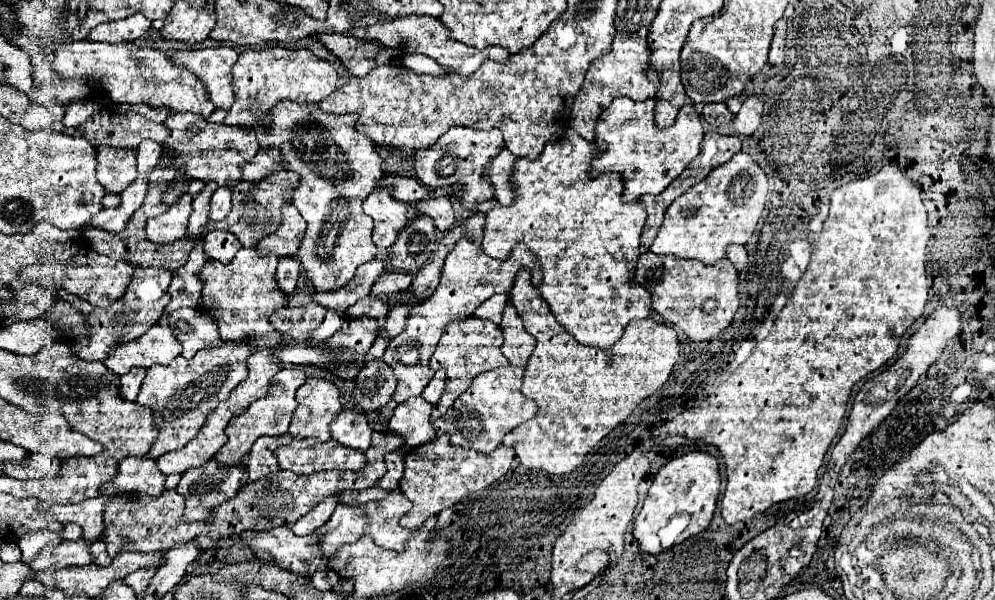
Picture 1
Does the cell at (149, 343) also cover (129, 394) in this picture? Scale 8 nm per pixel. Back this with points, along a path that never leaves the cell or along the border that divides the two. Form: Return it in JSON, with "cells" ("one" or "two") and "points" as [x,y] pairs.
{"cells":"two","points":[[120,376],[127,374],[128,372],[130,372],[130,370],[136,369],[137,367],[142,367],[147,371]]}

